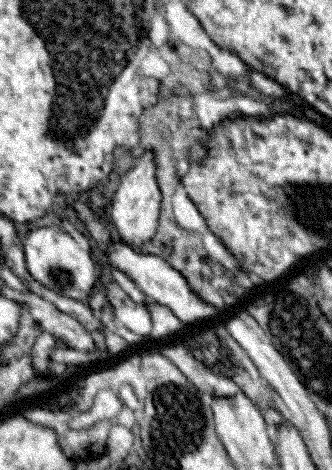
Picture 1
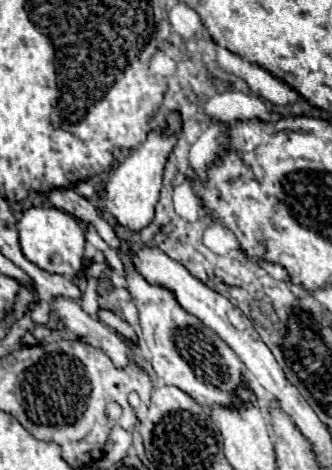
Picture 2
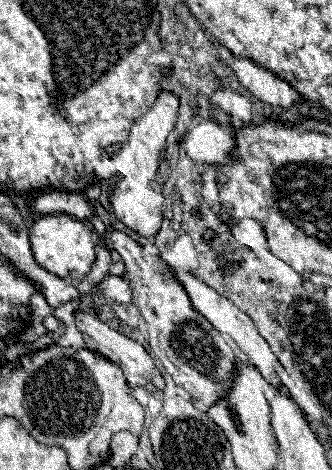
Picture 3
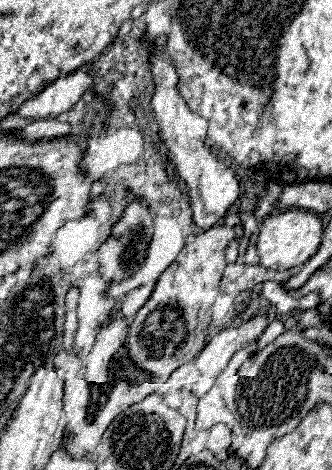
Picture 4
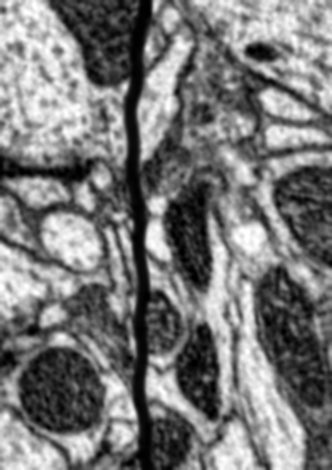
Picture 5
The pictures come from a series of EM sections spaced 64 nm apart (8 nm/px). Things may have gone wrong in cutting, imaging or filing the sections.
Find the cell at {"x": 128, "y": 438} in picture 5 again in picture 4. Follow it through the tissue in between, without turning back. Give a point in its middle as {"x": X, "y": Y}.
{"x": 219, "y": 441}

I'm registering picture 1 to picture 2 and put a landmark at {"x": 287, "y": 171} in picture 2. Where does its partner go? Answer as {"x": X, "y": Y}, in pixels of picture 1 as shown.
{"x": 292, "y": 180}

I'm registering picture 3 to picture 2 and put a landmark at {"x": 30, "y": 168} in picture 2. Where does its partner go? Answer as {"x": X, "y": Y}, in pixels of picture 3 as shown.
{"x": 39, "y": 174}

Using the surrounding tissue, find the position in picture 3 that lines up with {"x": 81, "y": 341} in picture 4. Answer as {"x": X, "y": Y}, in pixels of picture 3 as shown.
{"x": 263, "y": 348}

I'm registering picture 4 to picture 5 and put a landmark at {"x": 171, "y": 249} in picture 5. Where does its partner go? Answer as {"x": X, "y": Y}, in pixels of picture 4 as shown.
{"x": 155, "y": 247}

